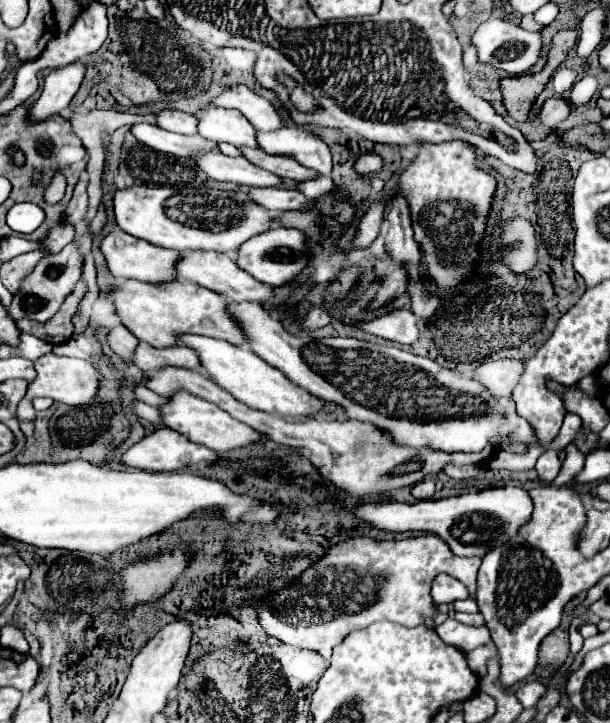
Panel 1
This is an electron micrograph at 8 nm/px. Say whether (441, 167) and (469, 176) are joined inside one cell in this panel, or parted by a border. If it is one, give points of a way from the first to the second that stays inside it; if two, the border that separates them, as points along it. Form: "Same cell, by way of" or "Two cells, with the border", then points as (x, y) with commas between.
Same cell, by way of (456, 167)

